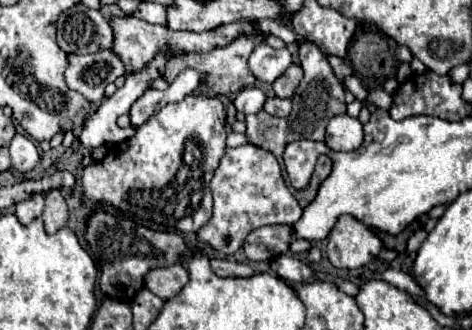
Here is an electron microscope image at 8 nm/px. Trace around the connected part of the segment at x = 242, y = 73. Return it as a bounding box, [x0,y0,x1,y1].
[164,34,264,94]

